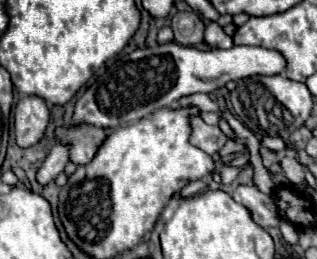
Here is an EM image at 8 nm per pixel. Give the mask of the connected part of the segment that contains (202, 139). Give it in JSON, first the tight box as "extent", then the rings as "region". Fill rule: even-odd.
{"extent":[190,116,226,154],"region":[[[194,116],[190,140],[194,146],[204,150],[206,154],[214,154],[226,144],[226,134],[222,134],[222,130],[218,126],[210,126],[200,116]]]}

